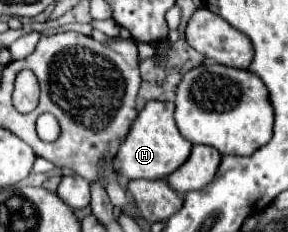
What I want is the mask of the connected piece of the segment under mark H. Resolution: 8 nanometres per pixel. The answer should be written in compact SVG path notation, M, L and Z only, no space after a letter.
M167 101L145 103L113 161L113 167L119 175L127 179L165 179L187 161L193 143L181 137L181 133L177 131L177 125L173 121L173 111L175 105Z

